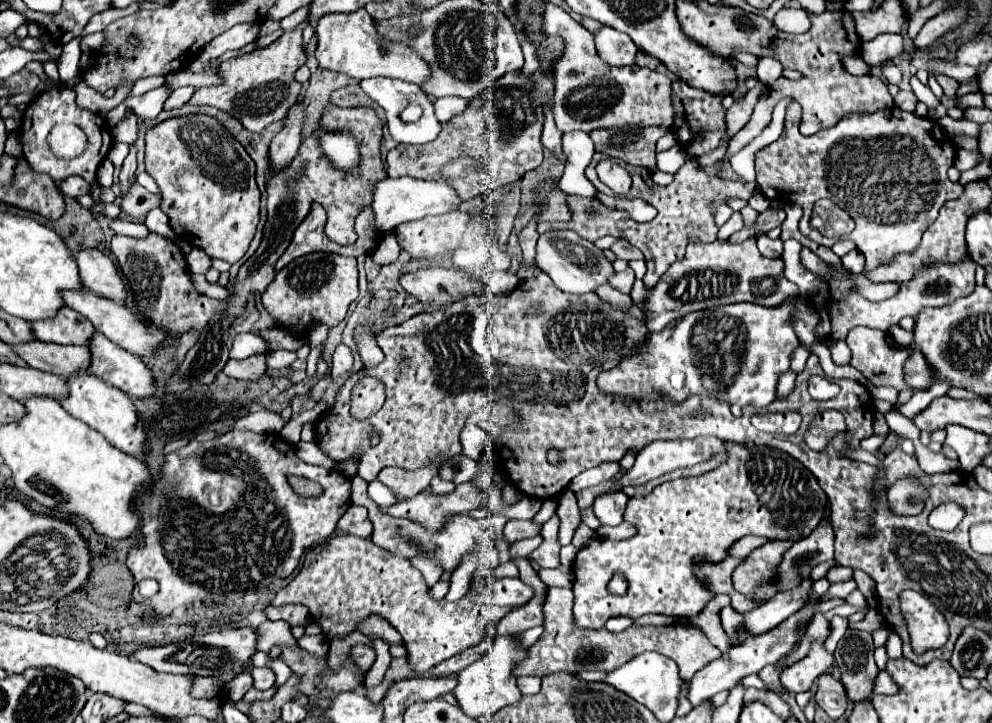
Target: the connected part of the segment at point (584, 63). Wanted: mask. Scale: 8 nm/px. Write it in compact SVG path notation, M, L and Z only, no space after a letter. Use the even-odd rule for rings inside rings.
M546 3L544 11L544 35L560 35L566 41L564 55L554 63L554 119L560 131L584 131L622 127L626 123L634 125L664 125L672 127L676 111L672 107L670 87L672 79L664 73L630 65L612 67L602 63L594 47L594 35L576 23L564 9Z

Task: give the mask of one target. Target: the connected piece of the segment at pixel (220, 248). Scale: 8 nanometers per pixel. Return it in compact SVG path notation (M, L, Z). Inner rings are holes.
M182 115L166 119L146 133L146 171L158 181L162 189L160 209L168 215L170 227L178 237L192 247L206 251L210 259L224 259L236 263L248 251L248 245L256 233L260 213L260 191L254 179L254 161L246 153L240 141L210 115Z

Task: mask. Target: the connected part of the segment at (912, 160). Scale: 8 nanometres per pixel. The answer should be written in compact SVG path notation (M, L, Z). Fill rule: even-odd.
M794 101L786 111L786 125L782 137L776 143L772 143L772 147L766 147L756 155L756 183L768 199L776 199L782 203L798 203L804 209L799 221L800 232L826 247L832 247L837 239L823 236L811 227L809 221L812 205L818 199L834 199L838 207L848 209L850 217L856 221L856 229L848 237L864 253L868 271L888 263L898 253L912 251L914 247L918 247L924 227L928 229L928 225L936 221L940 207L950 199L958 199L964 191L960 183L952 183L948 179L948 169L954 163L956 147L954 141L946 137L946 133L934 119L930 121L928 117L914 117L914 113L898 109L884 109L874 113L848 113L838 121L836 127L820 131L814 137L804 137L798 131L798 125L800 105Z

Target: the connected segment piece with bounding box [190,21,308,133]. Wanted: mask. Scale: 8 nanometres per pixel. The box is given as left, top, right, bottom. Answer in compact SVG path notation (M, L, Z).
M308 21L300 23L292 31L284 31L278 41L272 45L252 51L244 57L234 57L222 63L220 75L224 77L224 85L220 87L200 87L194 97L190 99L192 105L212 105L218 107L232 117L236 117L248 131L260 133L274 121L286 117L286 111L292 107L294 101L300 97L302 85L294 81L294 73L298 67L306 63L306 53L300 49L302 31Z

